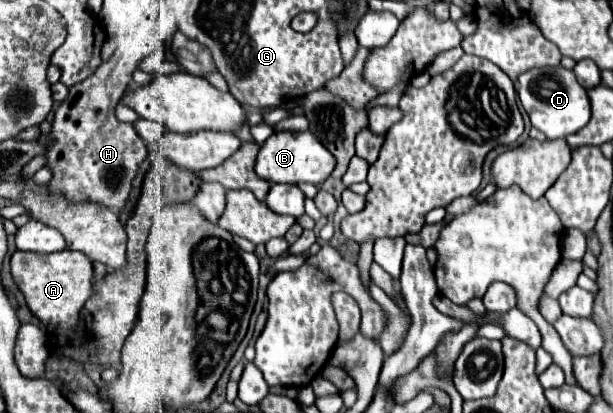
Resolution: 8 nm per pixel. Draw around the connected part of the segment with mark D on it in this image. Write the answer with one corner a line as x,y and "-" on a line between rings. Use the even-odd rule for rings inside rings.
544,66
532,68
518,76
518,96
530,116
534,128
546,134
546,138
566,138
568,134
578,132
590,120
590,98
588,92
578,84
572,70
564,66

